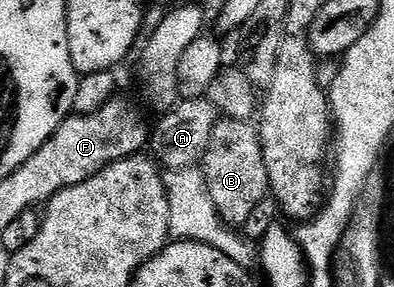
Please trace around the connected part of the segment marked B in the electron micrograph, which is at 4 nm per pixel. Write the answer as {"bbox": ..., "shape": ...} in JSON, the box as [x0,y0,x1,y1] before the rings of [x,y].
{"bbox":[200,117,270,228],"shape":[[[219,117],[218,123],[212,128],[212,140],[208,140],[208,152],[204,152],[200,169],[206,181],[208,196],[212,196],[212,204],[216,204],[220,220],[224,220],[224,224],[231,228],[241,228],[248,216],[252,216],[256,204],[260,204],[260,200],[270,194],[262,141],[253,121]]]}

